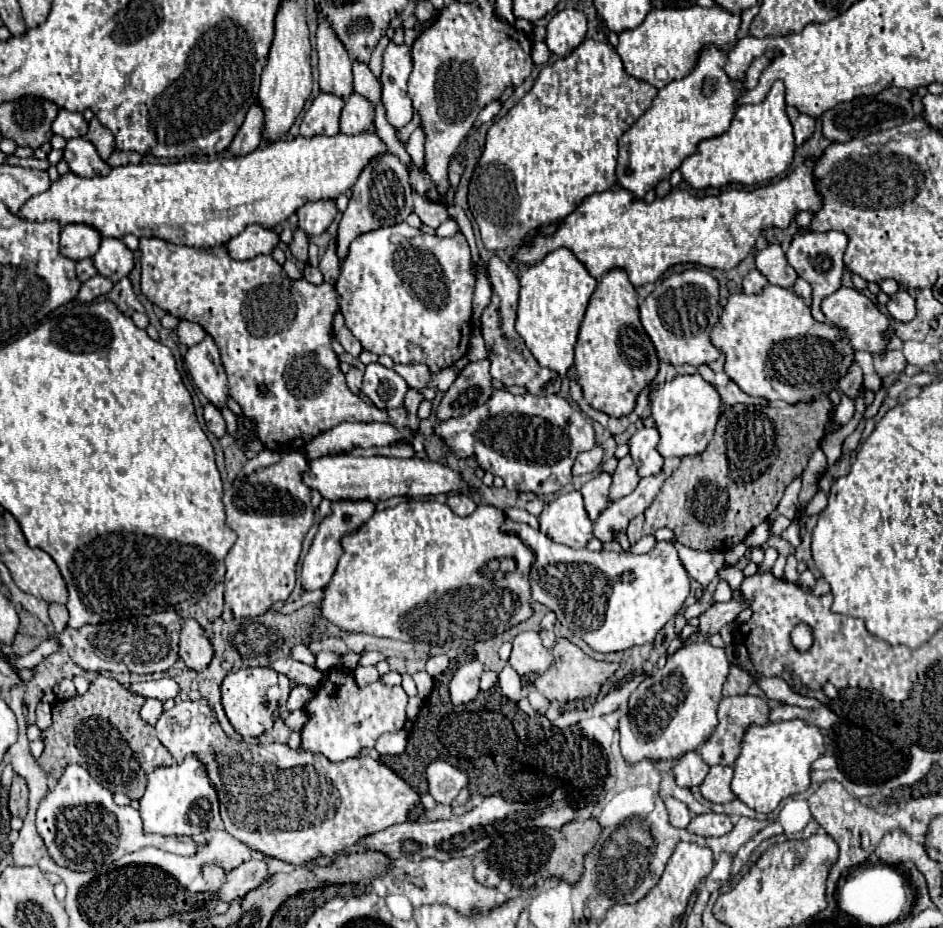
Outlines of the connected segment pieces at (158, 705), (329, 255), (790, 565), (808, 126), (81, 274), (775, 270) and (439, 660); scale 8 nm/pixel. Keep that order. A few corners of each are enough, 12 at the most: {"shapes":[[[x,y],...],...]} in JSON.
{"shapes":[[[148,698],[140,710],[144,722],[154,726],[162,716],[162,702]],[[330,242],[320,272],[324,282],[336,284],[340,276],[340,260],[334,250],[336,242]],[[794,555],[787,557],[784,579],[797,583],[797,559]],[[800,114],[794,122],[796,146],[812,134],[816,120]],[[90,258],[76,262],[76,274],[80,282],[96,276]],[[778,244],[756,256],[770,284],[792,288],[798,278]],[[432,656],[426,662],[430,676],[440,676],[448,668],[448,656]]]}

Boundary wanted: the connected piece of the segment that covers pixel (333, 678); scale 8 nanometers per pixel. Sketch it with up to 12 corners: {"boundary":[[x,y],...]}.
{"boundary":[[334,668],[306,704],[302,748],[330,762],[404,728],[408,696]]}

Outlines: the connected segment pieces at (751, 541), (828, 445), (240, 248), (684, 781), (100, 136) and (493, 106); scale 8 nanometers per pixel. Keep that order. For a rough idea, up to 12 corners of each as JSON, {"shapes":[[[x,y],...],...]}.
{"shapes":[[[768,520],[746,536],[746,546],[762,546],[768,538]],[[862,394],[856,402],[856,414],[838,434],[822,442],[828,467],[840,458],[842,442],[858,426],[864,414]],[[258,224],[226,242],[234,260],[270,254],[278,234]],[[698,752],[674,762],[678,786],[692,788],[704,782],[710,766]],[[90,120],[82,138],[96,146],[102,160],[114,152],[114,136],[98,122]],[[500,100],[490,102],[478,116],[474,126],[492,120],[500,108]]]}

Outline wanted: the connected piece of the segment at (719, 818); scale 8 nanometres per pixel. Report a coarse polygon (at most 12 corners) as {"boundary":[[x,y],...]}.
{"boundary":[[698,814],[686,826],[698,836],[722,836],[732,830],[726,814]]}

